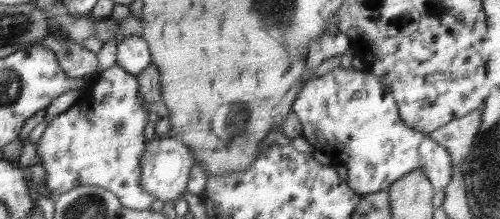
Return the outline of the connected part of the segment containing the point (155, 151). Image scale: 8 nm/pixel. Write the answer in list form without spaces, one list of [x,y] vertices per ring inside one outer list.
[[[170,135],[156,136],[155,139],[146,142],[144,154],[140,158],[142,174],[140,174],[138,185],[142,191],[156,197],[156,200],[174,202],[175,199],[182,198],[182,194],[186,191],[186,184],[190,179],[190,171],[192,171],[194,163],[192,150],[186,147],[180,139]]]

